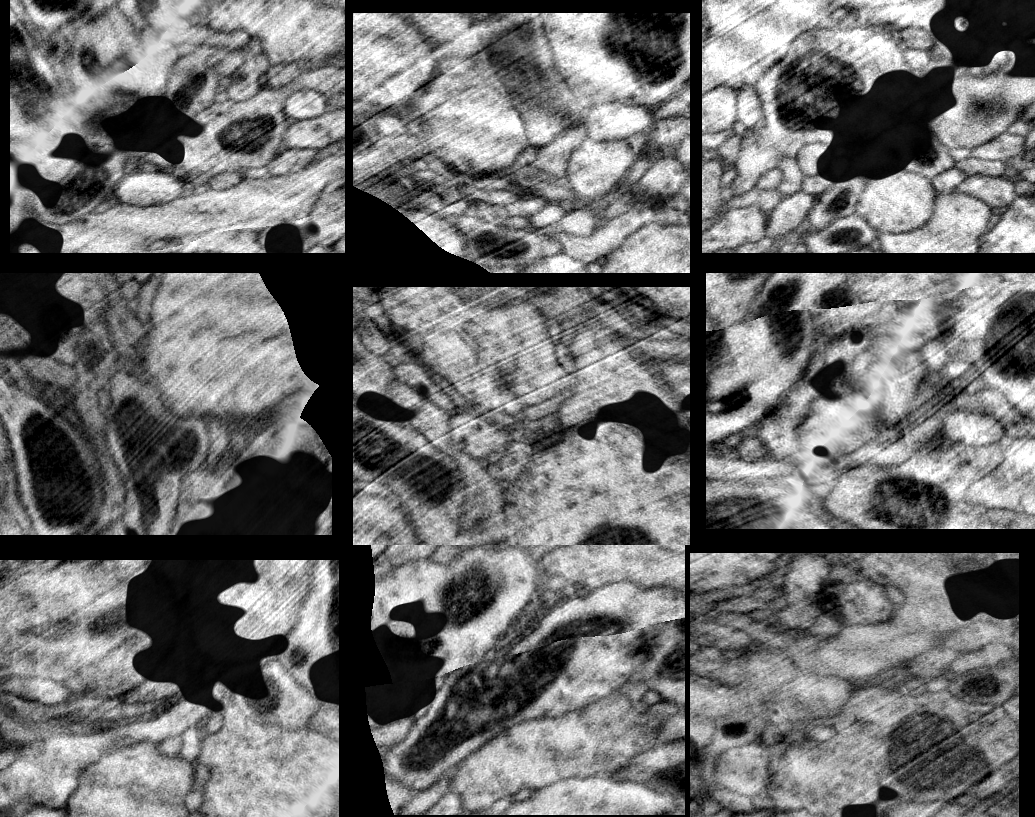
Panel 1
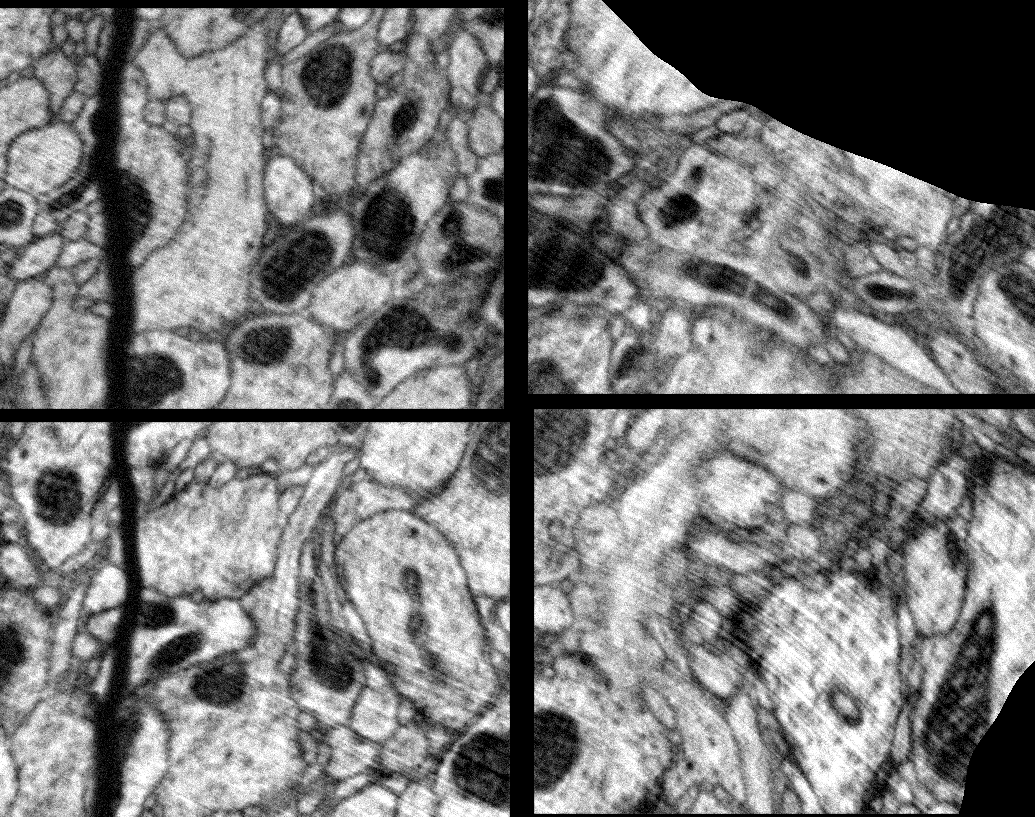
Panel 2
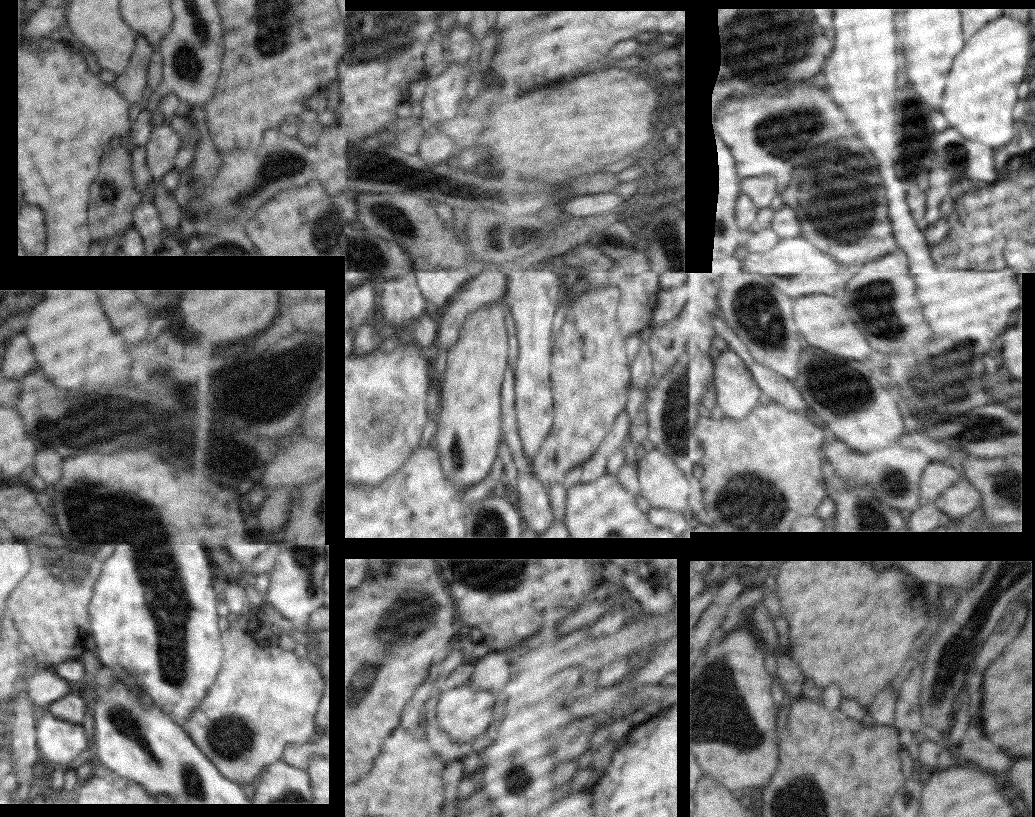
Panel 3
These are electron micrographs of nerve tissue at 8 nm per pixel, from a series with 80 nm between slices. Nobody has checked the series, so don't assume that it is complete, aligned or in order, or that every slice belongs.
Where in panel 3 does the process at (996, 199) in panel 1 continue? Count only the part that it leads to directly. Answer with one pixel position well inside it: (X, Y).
(129, 84)

